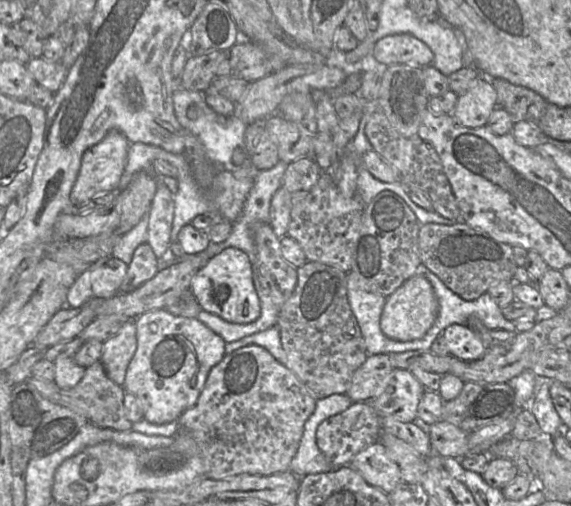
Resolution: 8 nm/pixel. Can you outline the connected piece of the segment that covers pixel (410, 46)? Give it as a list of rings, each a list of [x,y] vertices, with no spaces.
[[[408,33],[388,35],[378,40],[372,50],[372,57],[381,64],[411,64],[431,66],[434,55],[423,41]]]

